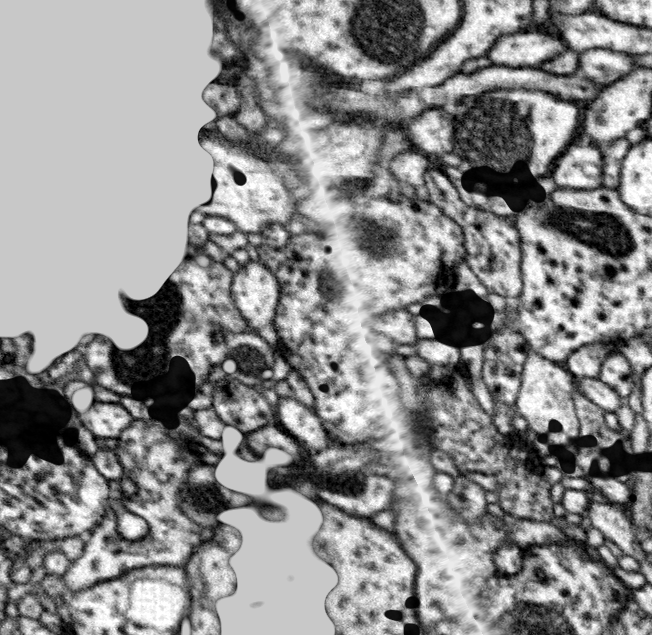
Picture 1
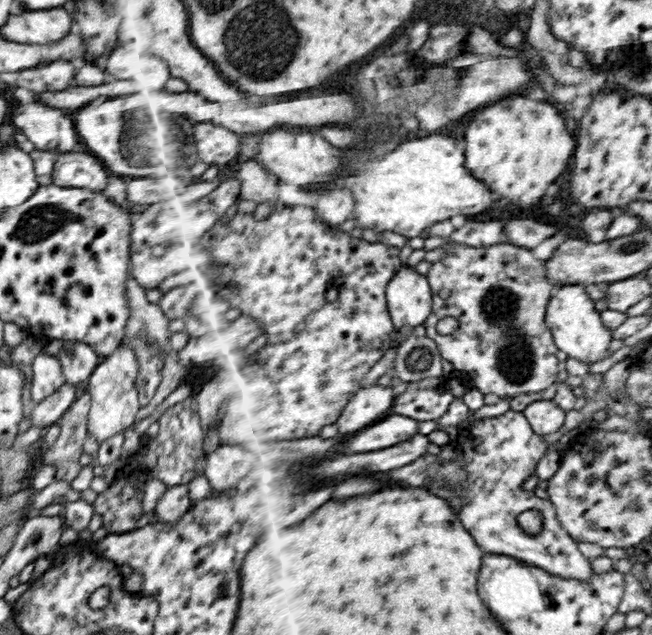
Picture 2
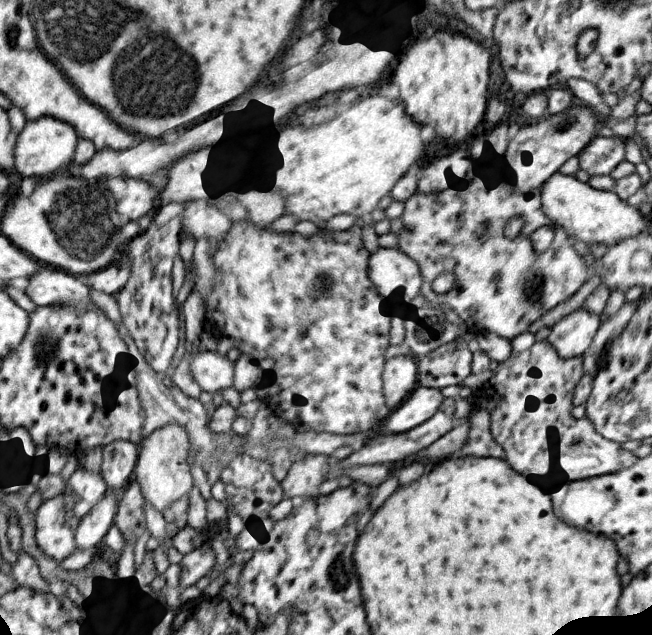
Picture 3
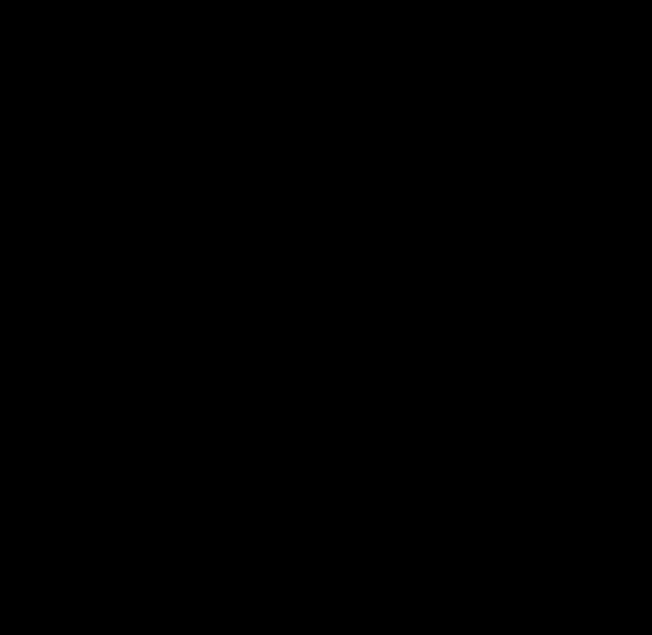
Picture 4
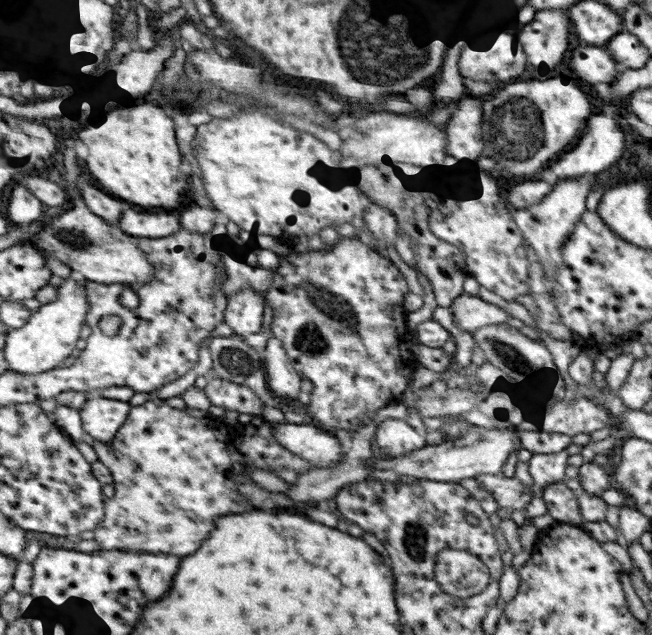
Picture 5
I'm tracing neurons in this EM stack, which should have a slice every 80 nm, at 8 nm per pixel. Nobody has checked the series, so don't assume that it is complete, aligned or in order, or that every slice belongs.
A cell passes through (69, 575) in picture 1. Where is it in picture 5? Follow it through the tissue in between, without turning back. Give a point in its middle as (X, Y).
(174, 475)

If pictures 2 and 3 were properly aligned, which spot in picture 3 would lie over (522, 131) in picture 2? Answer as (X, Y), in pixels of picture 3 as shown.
(442, 60)

